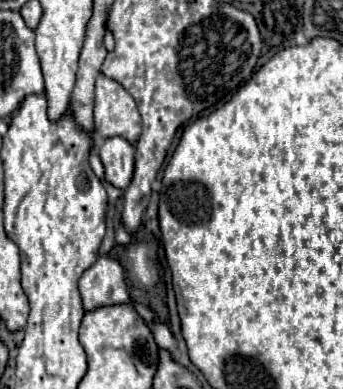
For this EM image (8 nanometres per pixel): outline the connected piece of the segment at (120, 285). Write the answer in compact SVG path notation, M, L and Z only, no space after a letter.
M99 256L97 262L83 272L79 280L79 292L85 312L95 310L95 306L113 306L119 302L131 302L131 306L135 306L135 312L139 312L145 321L161 322L157 314L145 310L141 304L135 304L129 298L123 268L117 260L109 256Z

